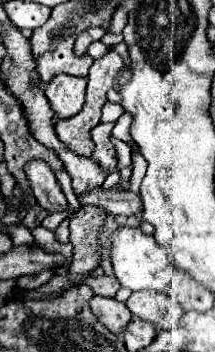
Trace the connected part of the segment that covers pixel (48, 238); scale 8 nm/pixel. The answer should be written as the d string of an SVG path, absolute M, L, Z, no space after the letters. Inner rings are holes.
M36 226L30 230L32 236L34 236L34 246L46 250L46 252L60 252L64 254L68 260L72 258L72 246L70 244L62 244L54 238L54 232L44 228L44 226Z

